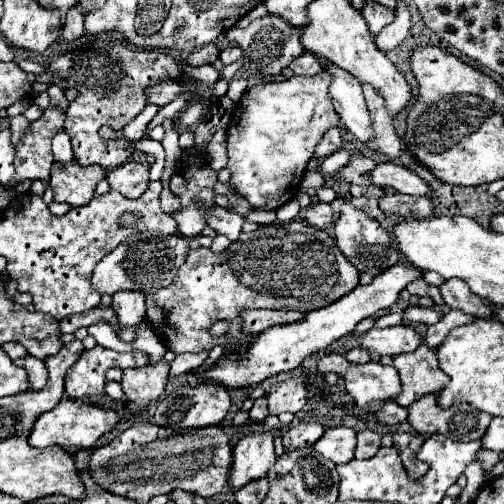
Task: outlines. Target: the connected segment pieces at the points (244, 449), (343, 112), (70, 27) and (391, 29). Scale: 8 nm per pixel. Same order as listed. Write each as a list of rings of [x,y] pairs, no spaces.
[[[270,431],[244,435],[234,447],[234,463],[230,473],[232,491],[236,491],[252,479],[264,477],[274,459],[274,437]]]
[[[318,57],[318,61],[322,63],[324,69],[328,69],[332,73],[332,85],[330,85],[330,97],[334,101],[336,111],[342,117],[344,127],[354,133],[354,137],[362,143],[368,145],[368,141],[374,135],[374,127],[372,127],[372,119],[368,113],[368,107],[364,103],[364,95],[360,89],[360,83],[354,75],[334,67],[332,63],[328,63],[326,59]]]
[[[72,7],[66,15],[66,23],[62,27],[62,37],[72,41],[80,35],[84,35],[84,15],[76,7]]]
[[[400,1],[396,5],[394,13],[396,13],[396,19],[390,25],[386,25],[380,31],[380,35],[376,37],[376,45],[382,51],[396,49],[406,39],[406,35],[410,33],[410,11],[408,11],[408,7]]]

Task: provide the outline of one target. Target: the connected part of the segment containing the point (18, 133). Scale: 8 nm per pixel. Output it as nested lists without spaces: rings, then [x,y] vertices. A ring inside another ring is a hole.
[[[22,115],[14,117],[14,121],[12,121],[12,141],[20,141],[22,135],[28,131],[28,127],[30,127],[30,123]]]

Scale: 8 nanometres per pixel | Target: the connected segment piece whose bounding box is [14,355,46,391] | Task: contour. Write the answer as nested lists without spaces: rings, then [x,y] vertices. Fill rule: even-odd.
[[[26,355],[22,359],[16,359],[14,363],[20,365],[28,373],[28,385],[32,391],[40,391],[46,385],[46,367],[42,359]]]

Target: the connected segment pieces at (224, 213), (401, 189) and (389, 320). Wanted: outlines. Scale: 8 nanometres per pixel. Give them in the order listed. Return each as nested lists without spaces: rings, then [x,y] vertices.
[[[214,207],[210,219],[208,219],[208,225],[216,231],[216,233],[222,233],[226,235],[230,241],[236,241],[240,231],[242,231],[242,225],[244,225],[246,217],[242,217],[240,213],[234,213],[230,209],[222,209],[222,207]]]
[[[380,163],[376,165],[376,169],[370,173],[370,181],[378,187],[394,187],[398,193],[406,193],[406,195],[426,195],[430,191],[430,187],[410,169],[396,165],[396,163]]]
[[[398,310],[397,312],[389,313],[382,317],[379,317],[376,320],[374,327],[384,328],[395,326],[400,324],[402,320],[403,320],[403,310]]]

